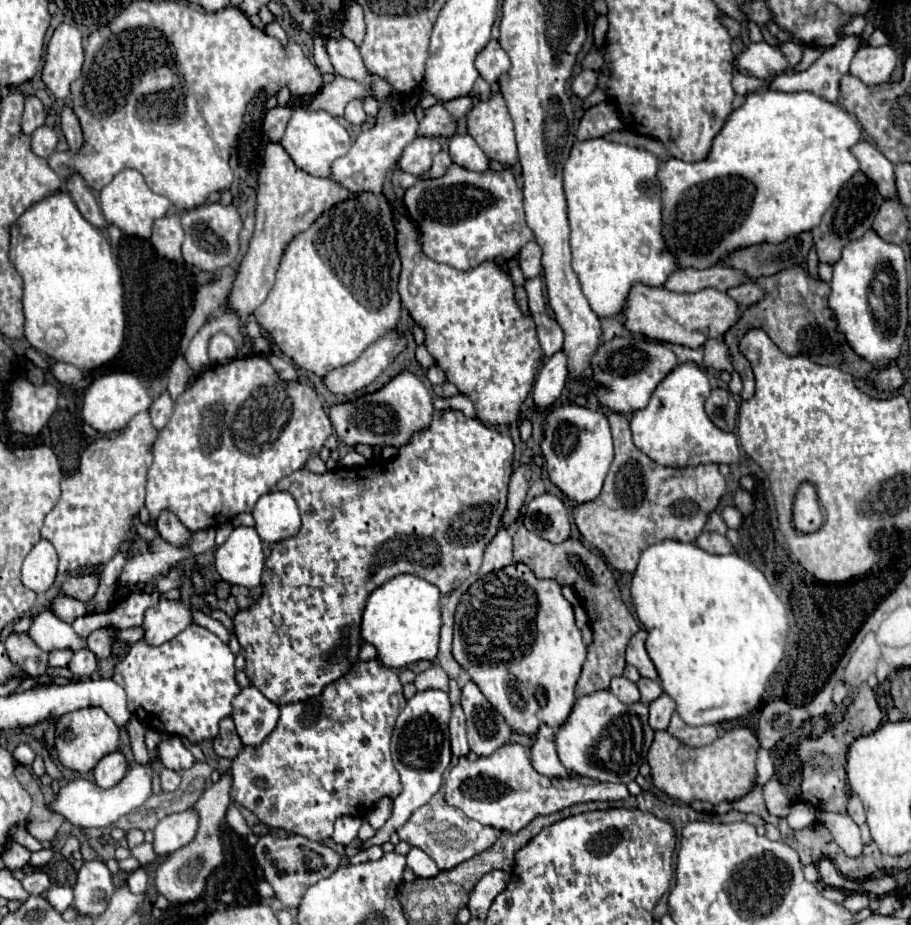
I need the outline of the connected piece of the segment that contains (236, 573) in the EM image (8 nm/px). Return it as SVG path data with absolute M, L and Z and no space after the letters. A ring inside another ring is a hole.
M238 526L230 538L216 548L216 570L230 586L244 586L248 590L260 586L264 568L262 540L254 528Z

